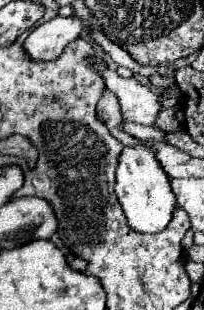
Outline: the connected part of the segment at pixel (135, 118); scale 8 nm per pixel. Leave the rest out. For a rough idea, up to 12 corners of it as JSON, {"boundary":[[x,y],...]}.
{"boundary":[[101,74],[125,122],[155,124],[161,100],[137,78]]}

